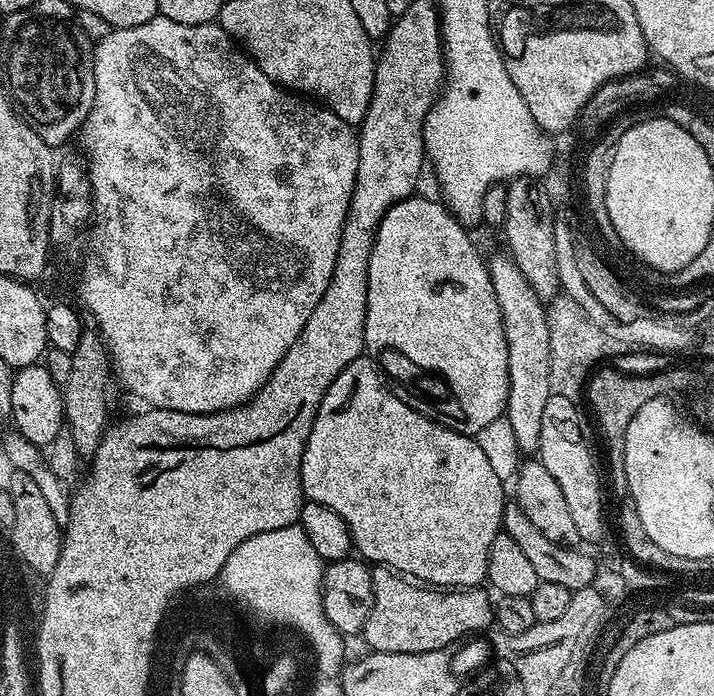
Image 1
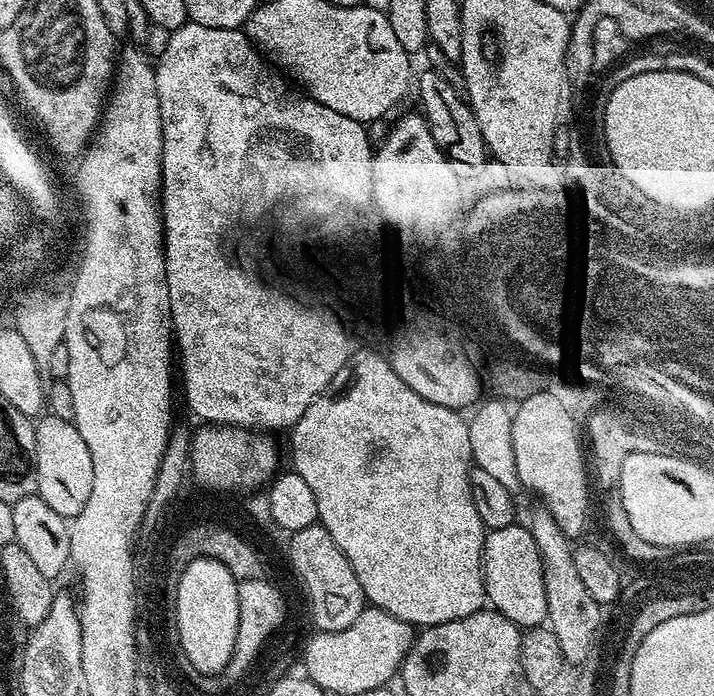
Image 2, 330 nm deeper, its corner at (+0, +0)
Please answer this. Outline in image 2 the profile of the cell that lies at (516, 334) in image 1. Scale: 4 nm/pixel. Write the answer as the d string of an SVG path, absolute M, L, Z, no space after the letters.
M536 506L532 517L526 520L526 526L542 558L542 578L546 582L546 606L548 607L547 627L552 628L554 634L558 634L558 643L562 645L565 661L572 666L583 665L583 660L591 654L592 643L600 632L601 603L586 591L586 586L574 567L569 536L561 530L558 522L554 522L547 508Z

